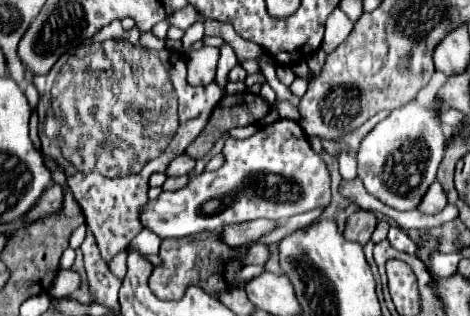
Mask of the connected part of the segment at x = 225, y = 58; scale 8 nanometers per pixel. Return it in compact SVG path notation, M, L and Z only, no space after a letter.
M228 43L224 47L220 47L220 58L218 60L215 81L222 87L222 95L226 95L226 83L228 83L228 73L230 69L238 63L236 54L232 47L228 47Z

